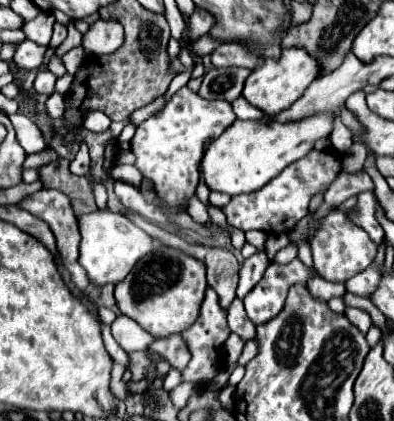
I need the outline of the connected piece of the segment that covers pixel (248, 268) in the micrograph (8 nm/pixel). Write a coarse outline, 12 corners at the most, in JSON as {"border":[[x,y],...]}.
{"border":[[265,251],[245,259],[239,271],[237,299],[261,281],[269,259]]}

